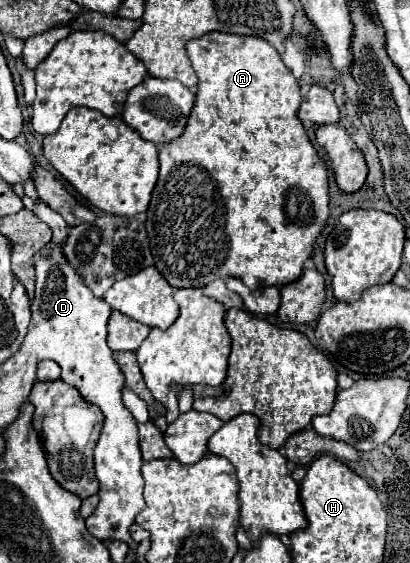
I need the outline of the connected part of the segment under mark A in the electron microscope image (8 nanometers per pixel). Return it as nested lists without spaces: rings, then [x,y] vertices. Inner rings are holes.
[[[209,32],[207,36],[201,36],[199,40],[187,42],[187,54],[191,58],[193,70],[199,78],[199,92],[195,98],[195,108],[187,126],[187,132],[183,134],[183,140],[179,144],[163,144],[159,146],[159,160],[161,160],[161,172],[159,182],[155,186],[155,192],[151,196],[151,204],[147,208],[147,236],[151,242],[151,254],[155,260],[155,268],[165,276],[165,280],[173,288],[203,288],[209,282],[217,278],[229,278],[235,276],[247,288],[269,288],[269,286],[285,286],[293,280],[299,280],[303,274],[305,260],[313,254],[313,244],[317,236],[327,226],[329,218],[329,176],[327,176],[327,164],[317,154],[313,144],[309,142],[309,136],[297,118],[297,110],[301,106],[301,92],[299,82],[289,72],[289,68],[283,64],[281,56],[271,48],[265,40],[253,38],[253,36],[235,36],[235,34],[221,34],[221,32]]]

